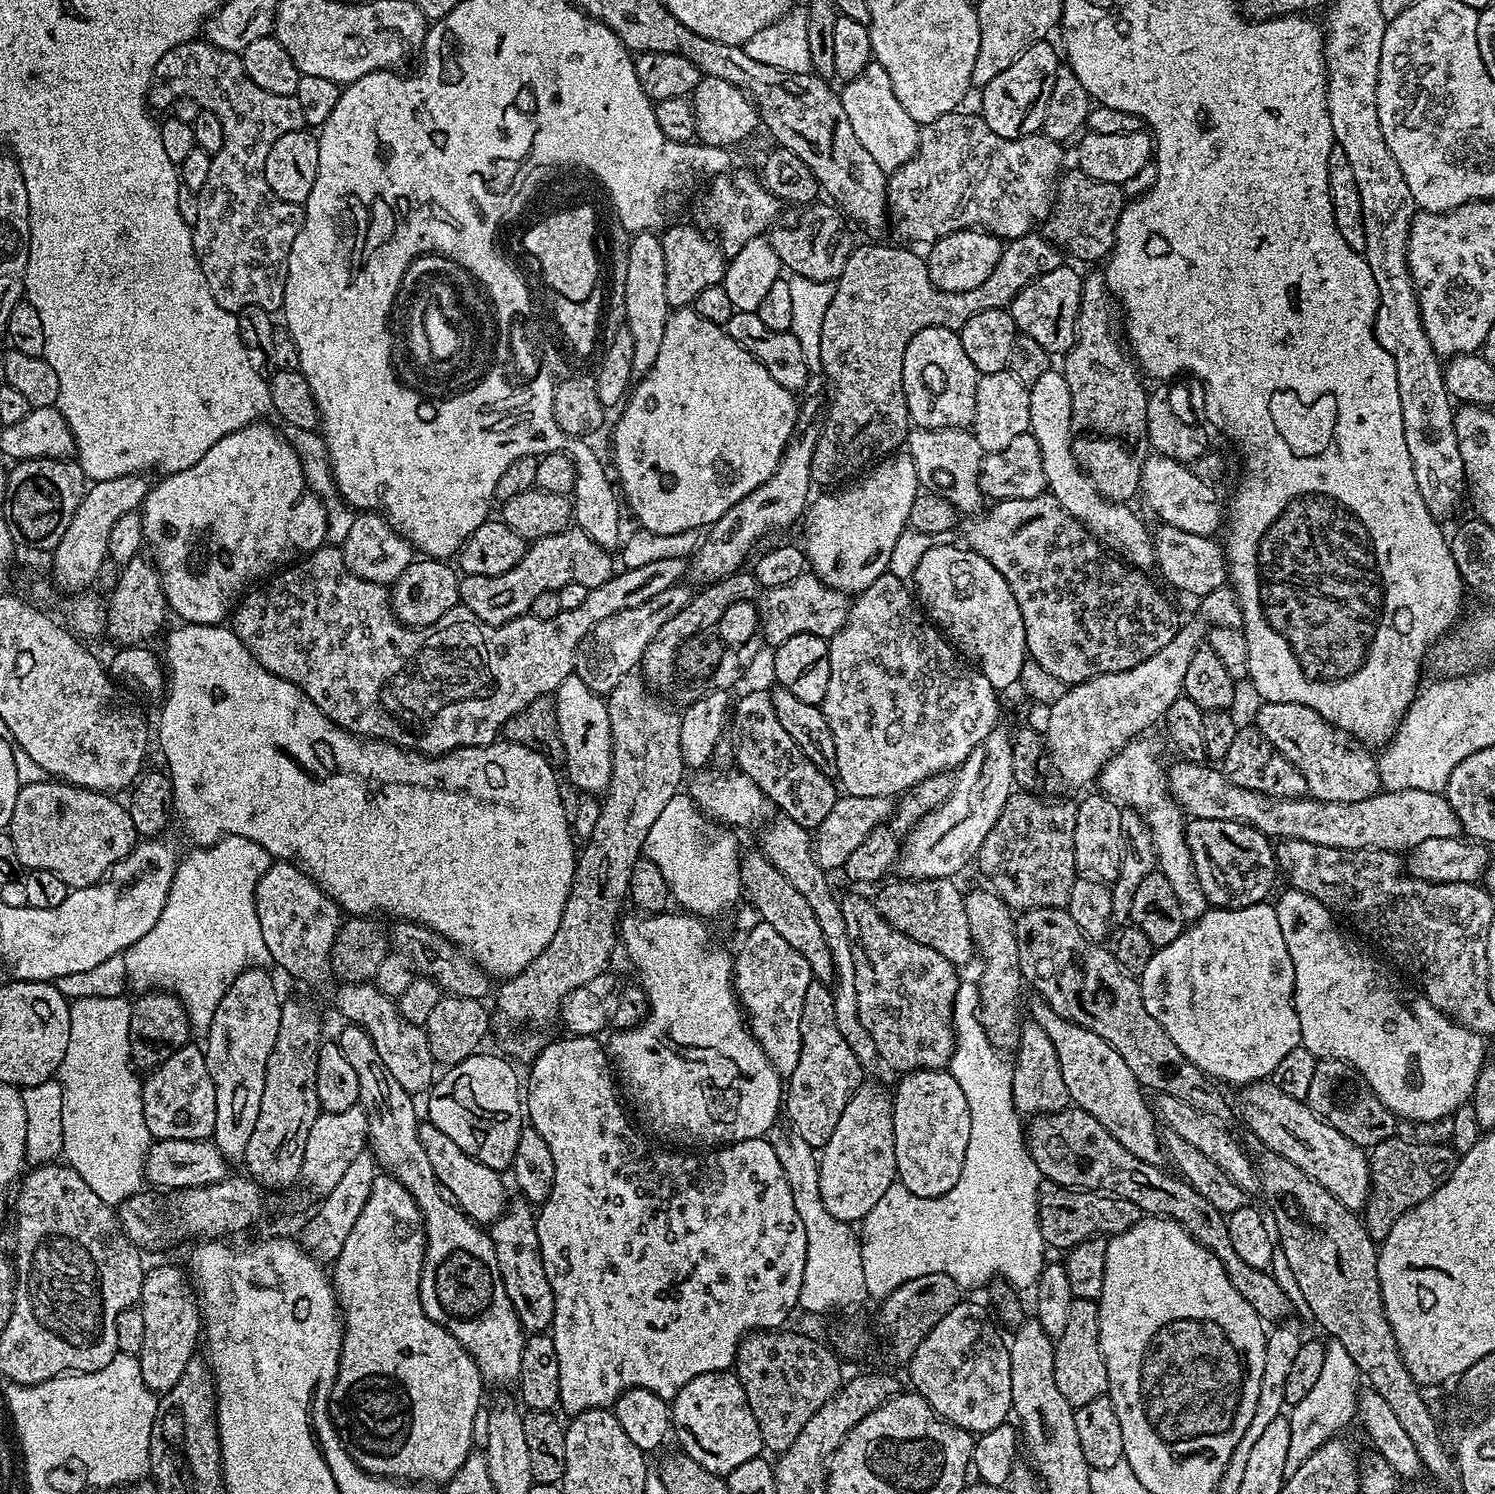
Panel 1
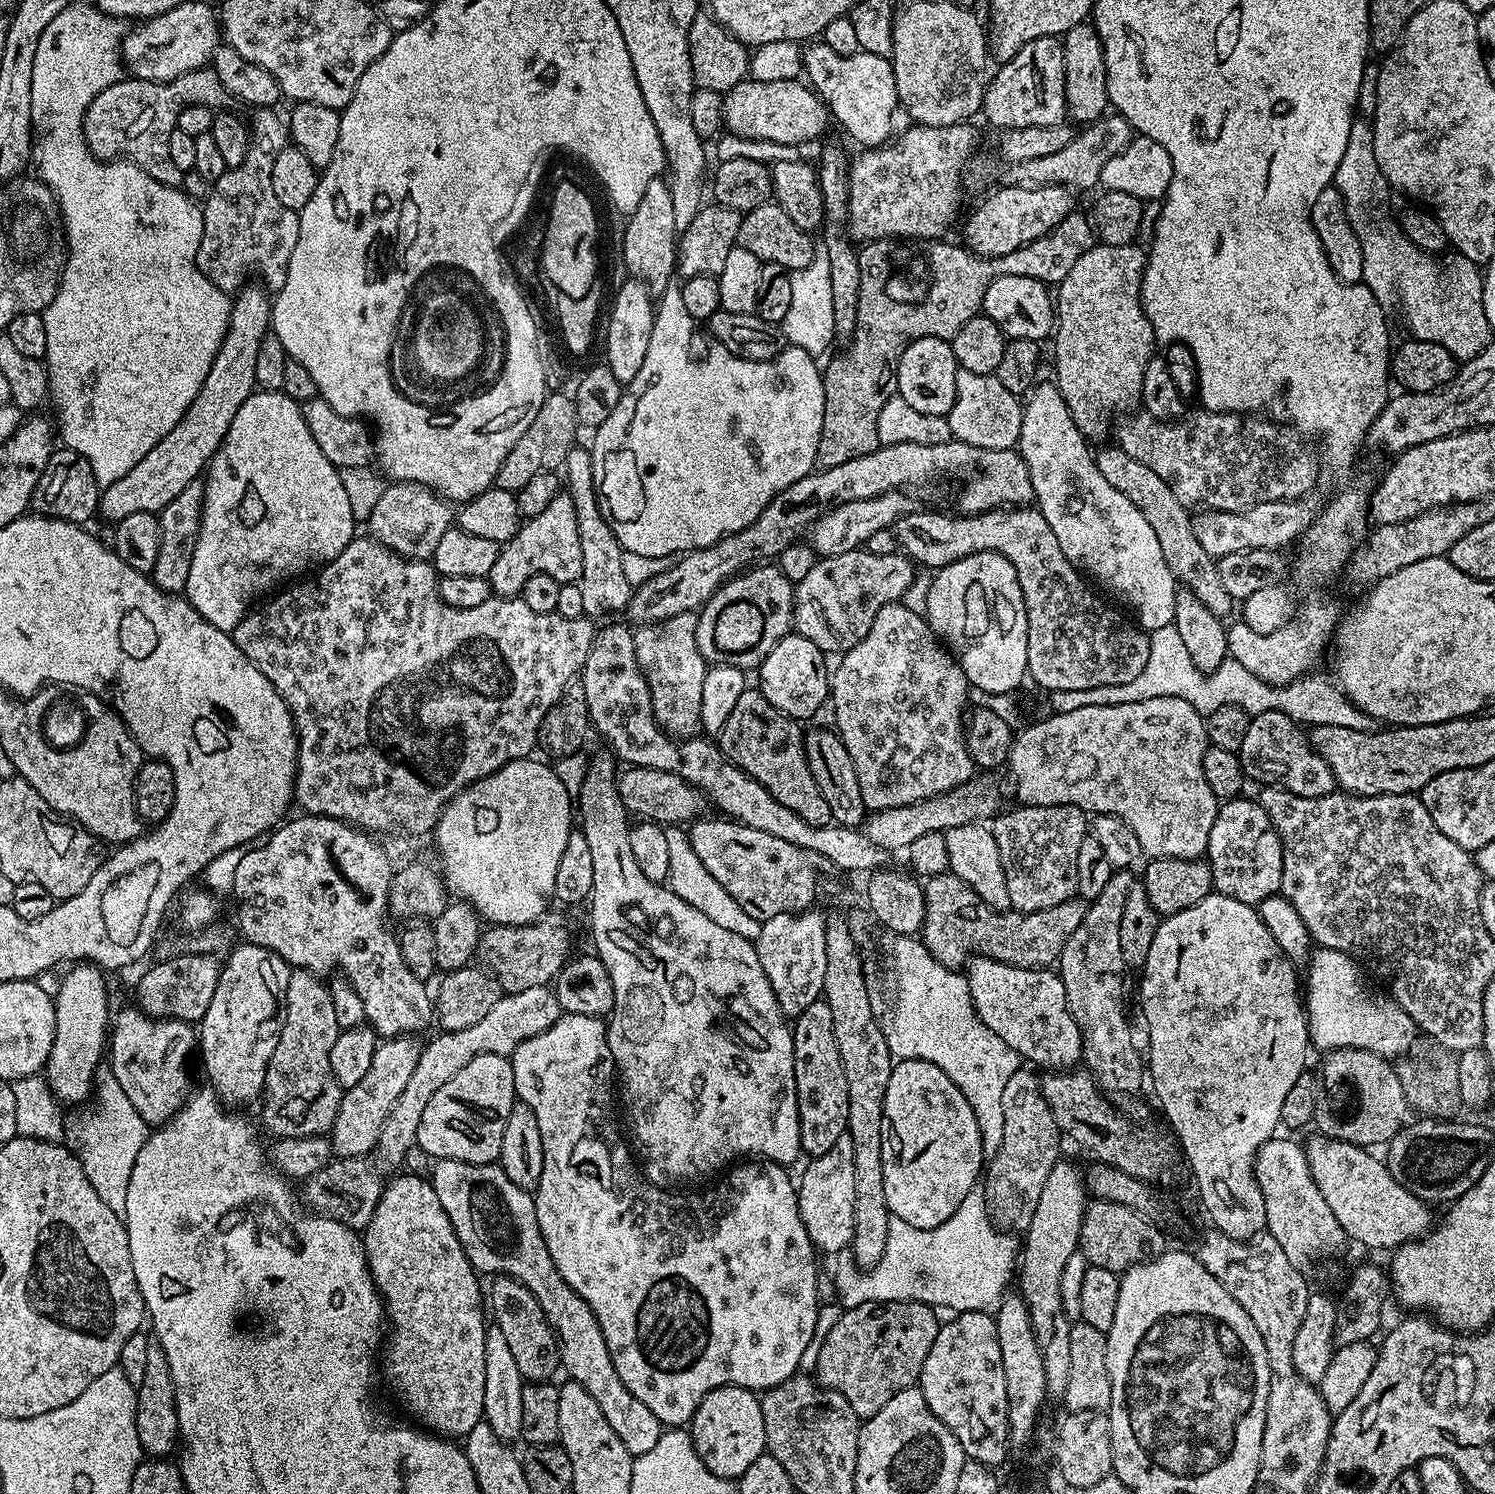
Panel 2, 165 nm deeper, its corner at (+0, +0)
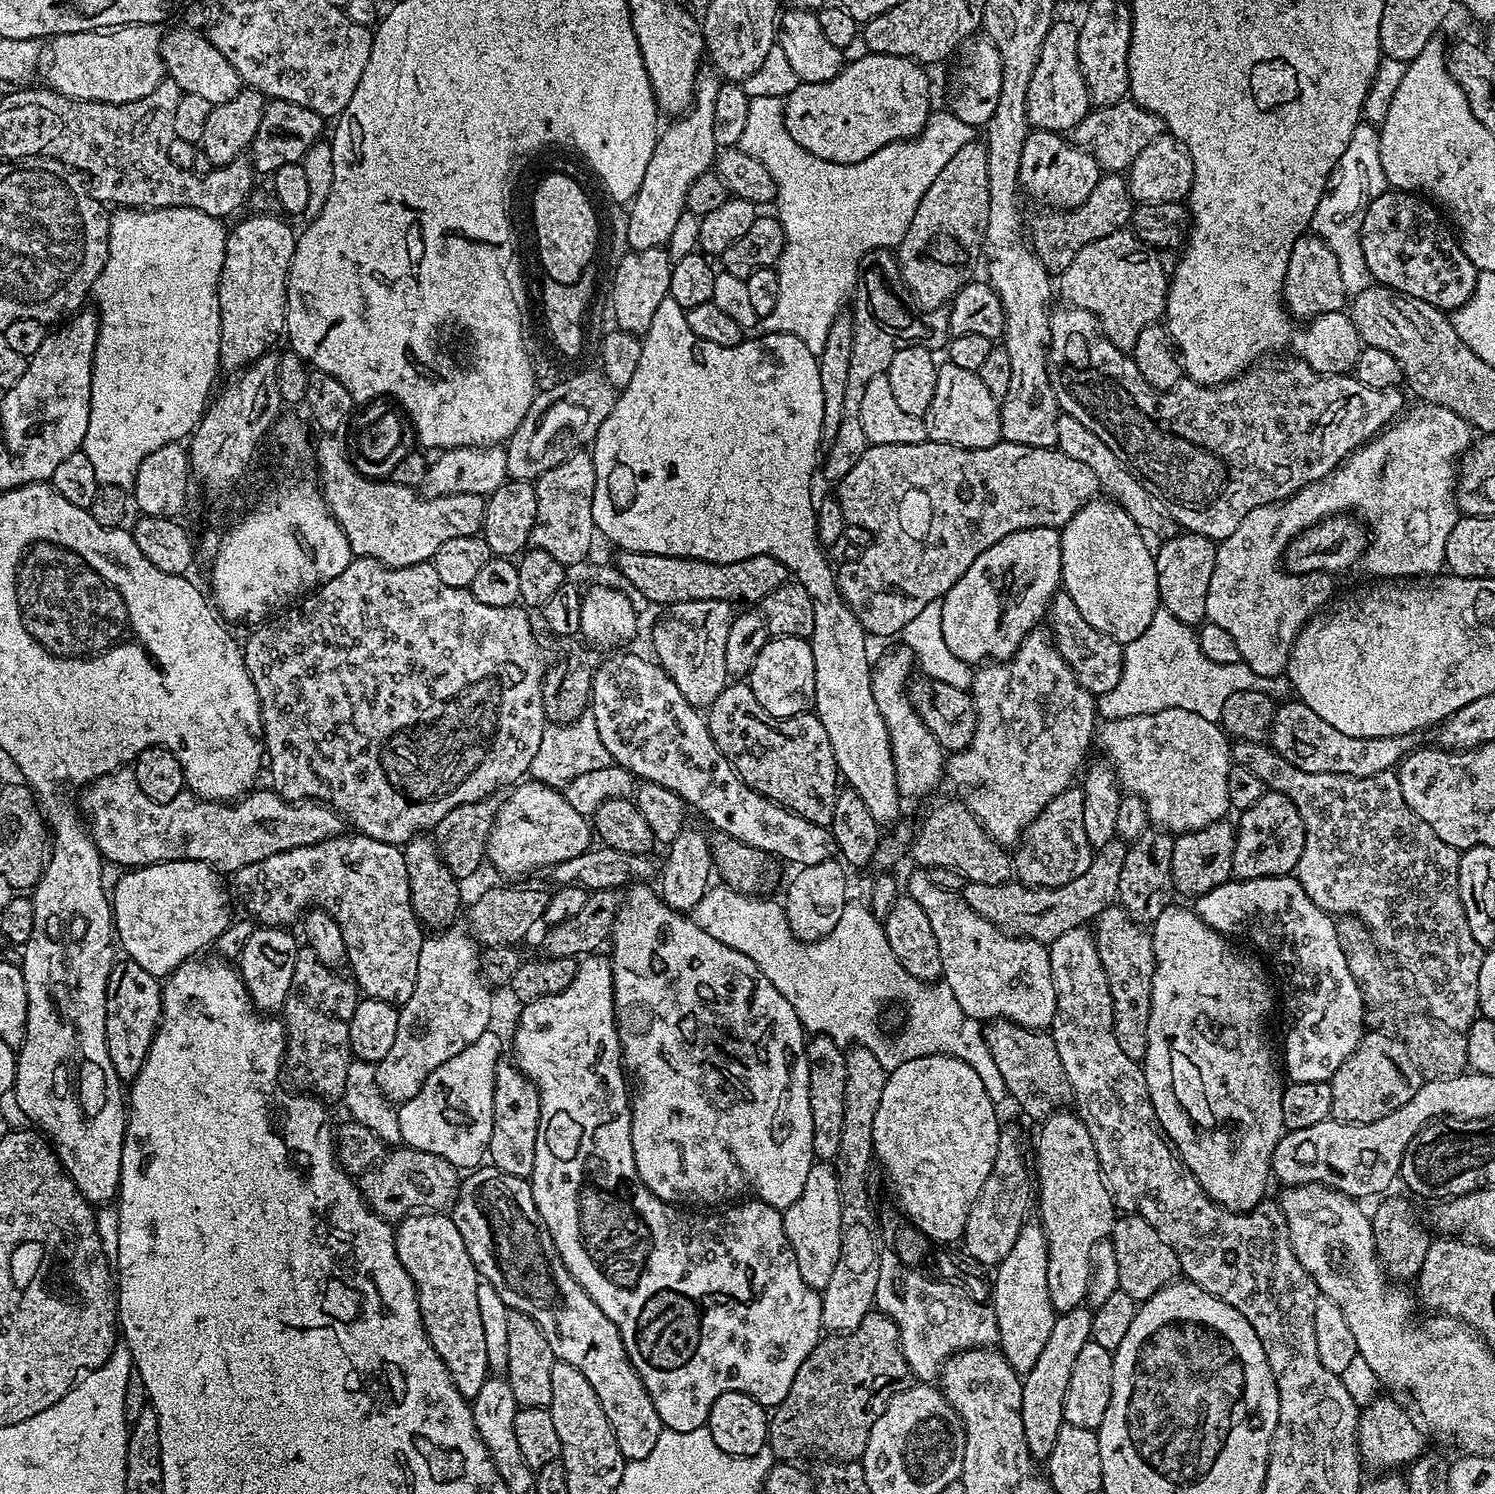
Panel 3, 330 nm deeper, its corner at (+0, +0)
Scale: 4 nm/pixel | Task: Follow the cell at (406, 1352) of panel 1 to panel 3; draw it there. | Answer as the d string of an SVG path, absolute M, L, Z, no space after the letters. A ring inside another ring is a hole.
M418 1212L404 1217L394 1231L398 1262L402 1262L416 1287L426 1334L458 1386L458 1394L471 1402L490 1375L486 1362L486 1333L482 1331L478 1310L478 1286L482 1277L470 1254L466 1254L466 1242L462 1242L462 1234L458 1234L458 1226L454 1226L451 1215Z

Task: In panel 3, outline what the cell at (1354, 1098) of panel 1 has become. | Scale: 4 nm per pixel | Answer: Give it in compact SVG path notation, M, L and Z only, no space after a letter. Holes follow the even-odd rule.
M1365 1031L1358 1042L1358 1050L1354 1050L1338 1070L1334 1070L1332 1079L1328 1081L1332 1116L1351 1124L1378 1122L1378 1118L1394 1114L1398 1106L1406 1106L1406 1102L1418 1094L1421 1083L1420 1071L1410 1060L1402 1042L1386 1038L1386 1034Z

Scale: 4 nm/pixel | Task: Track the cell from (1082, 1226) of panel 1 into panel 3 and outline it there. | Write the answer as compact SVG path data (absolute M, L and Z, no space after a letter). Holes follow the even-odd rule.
M1121 1215L1112 1227L1110 1239L1114 1246L1114 1255L1118 1257L1120 1291L1130 1294L1130 1298L1137 1302L1146 1301L1158 1294L1158 1290L1173 1283L1181 1275L1180 1263L1172 1247L1141 1216Z

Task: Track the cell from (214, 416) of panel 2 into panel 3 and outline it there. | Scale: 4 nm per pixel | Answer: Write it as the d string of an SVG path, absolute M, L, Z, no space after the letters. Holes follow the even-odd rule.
M248 216L231 225L218 282L220 307L220 368L235 374L259 356L269 355L288 323L288 267L297 233L287 219Z

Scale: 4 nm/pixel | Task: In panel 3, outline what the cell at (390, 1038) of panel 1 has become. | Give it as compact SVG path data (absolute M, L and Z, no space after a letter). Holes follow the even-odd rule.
M341 834L294 850L282 850L282 854L270 854L270 858L262 858L262 862L242 866L242 870L234 874L234 896L244 903L249 912L245 913L265 928L291 925L291 920L299 921L305 910L313 906L323 908L336 919L342 930L348 951L347 963L352 964L351 975L357 989L367 998L378 998L399 1006L410 1002L410 994L414 994L414 982L418 982L418 954L422 954L426 935L410 900L404 854L397 845L378 842L369 836L348 835Z

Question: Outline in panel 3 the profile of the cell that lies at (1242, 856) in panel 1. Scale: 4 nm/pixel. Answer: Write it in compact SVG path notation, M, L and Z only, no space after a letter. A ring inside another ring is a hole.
M1271 790L1250 806L1250 810L1239 813L1235 821L1236 841L1232 875L1237 880L1257 880L1271 876L1287 876L1295 873L1298 858L1302 858L1304 845L1304 823L1290 798Z

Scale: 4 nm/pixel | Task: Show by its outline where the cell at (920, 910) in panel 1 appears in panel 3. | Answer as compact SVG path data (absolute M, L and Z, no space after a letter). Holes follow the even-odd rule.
M1117 838L1093 855L1086 874L1066 882L1057 888L1025 888L1019 882L995 884L989 882L968 882L963 890L964 900L982 914L994 926L998 926L1009 936L1024 936L1027 940L1037 940L1042 945L1053 944L1066 930L1074 930L1091 925L1102 910L1113 907L1118 900L1118 878L1126 863L1128 844Z

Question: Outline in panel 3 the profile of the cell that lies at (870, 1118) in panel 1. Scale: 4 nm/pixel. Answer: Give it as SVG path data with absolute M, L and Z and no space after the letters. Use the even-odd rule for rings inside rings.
M828 1162L813 1163L810 1174L806 1174L806 1186L802 1186L798 1202L783 1209L782 1215L794 1258L798 1258L802 1282L817 1290L824 1289L826 1282L830 1282L830 1274L834 1274L834 1266L838 1266L842 1238L842 1198L835 1167Z

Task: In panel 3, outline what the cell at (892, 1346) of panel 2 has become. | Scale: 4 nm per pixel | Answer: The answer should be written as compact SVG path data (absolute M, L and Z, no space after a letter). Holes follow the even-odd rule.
M870 1311L854 1331L825 1335L814 1346L806 1362L798 1366L798 1374L794 1374L794 1382L790 1382L790 1394L786 1394L771 1413L767 1447L780 1462L799 1461L799 1456L807 1452L821 1452L824 1456L832 1456L828 1458L839 1458L844 1462L859 1461L866 1450L870 1430L874 1430L874 1422L882 1418L882 1410L890 1398L912 1387L913 1383L914 1377L908 1371L908 1363L900 1349L898 1326L885 1312Z

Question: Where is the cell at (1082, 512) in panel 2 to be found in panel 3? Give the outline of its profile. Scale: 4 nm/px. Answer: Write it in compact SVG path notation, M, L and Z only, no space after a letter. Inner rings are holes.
M1093 498L1083 504L1059 529L1060 545L1062 546L1062 570L1060 582L1063 591L1074 598L1074 606L1078 606L1078 614L1094 626L1094 630L1102 630L1102 634L1110 634L1119 644L1125 645L1142 638L1146 634L1146 626L1150 626L1150 618L1161 608L1158 594L1158 574L1153 549L1148 549L1144 541L1145 533L1140 525L1130 518L1120 504L1114 504L1107 498Z

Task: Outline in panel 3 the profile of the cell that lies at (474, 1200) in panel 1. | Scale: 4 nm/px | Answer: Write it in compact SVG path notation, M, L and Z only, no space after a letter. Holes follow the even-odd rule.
M491 1166L477 1167L461 1179L460 1191L456 1194L456 1203L452 1205L450 1215L454 1226L458 1226L458 1234L462 1234L462 1242L466 1242L466 1254L470 1254L481 1277L494 1286L498 1294L502 1294L502 1302L506 1302L513 1312L532 1316L546 1342L550 1342L550 1350L557 1360L574 1366L574 1370L582 1370L586 1382L594 1386L594 1394L598 1394L598 1402L602 1402L602 1411L614 1430L614 1438L618 1438L618 1450L622 1450L625 1461L646 1458L646 1454L658 1446L662 1431L658 1410L654 1410L654 1402L626 1354L618 1326L614 1326L614 1322L598 1310L590 1294L586 1294L570 1270L566 1270L550 1238L550 1230L546 1230L538 1214L538 1206L534 1206L531 1183L525 1177L506 1174Z

